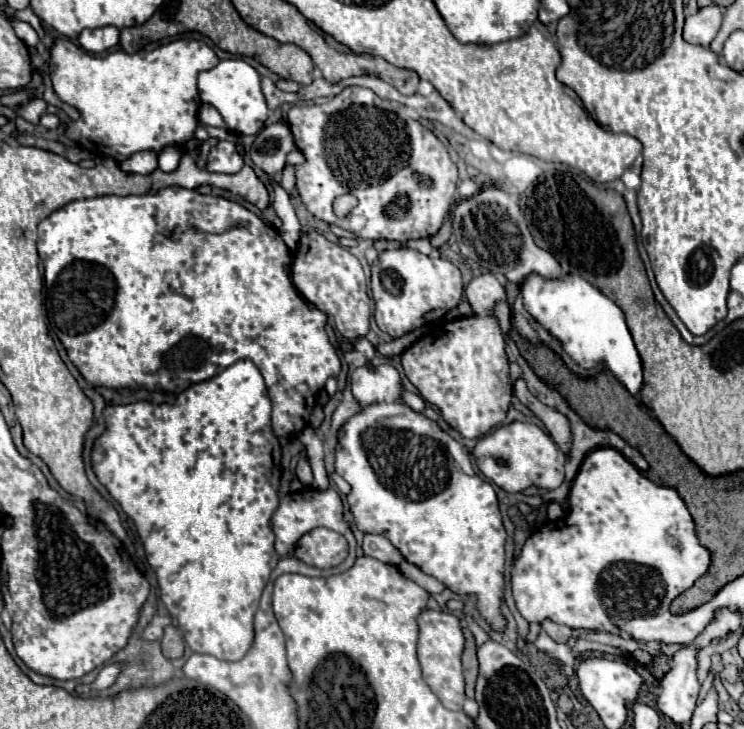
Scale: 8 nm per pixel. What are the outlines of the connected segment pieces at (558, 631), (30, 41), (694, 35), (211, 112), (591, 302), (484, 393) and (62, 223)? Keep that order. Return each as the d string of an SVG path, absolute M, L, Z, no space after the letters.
M545 619L545 621L541 623L541 627L543 627L543 631L547 631L555 641L567 641L567 639L571 637L571 629L569 629L569 627L557 625L557 623L549 621L549 619Z
M9 17L9 21L11 21L11 25L13 25L19 39L23 39L27 45L37 45L37 41L39 41L37 33L33 31L33 27L29 23L23 23L23 21L15 19L15 17Z
M709 5L699 9L695 15L689 15L685 19L683 39L693 45L709 45L713 37L717 35L723 19L723 9L719 5Z
M207 103L201 105L201 109L199 109L199 121L205 127L223 127L225 125L225 121L221 119L221 113L215 107L209 107Z
M529 275L521 287L521 293L529 315L545 329L549 329L581 367L591 369L595 363L605 361L611 373L627 387L631 395L641 393L645 385L643 363L625 325L623 311L609 297L605 297L579 275L569 275L567 279L545 279L541 275Z
M495 275L473 277L465 287L473 315L443 325L435 335L413 343L403 355L401 365L407 379L419 389L421 397L441 411L443 421L467 439L477 439L499 425L511 407L513 381L505 353L505 335L495 317L499 301L507 301L505 287Z
M163 187L157 193L147 195L103 195L81 201L71 201L65 207L53 211L47 219L43 219L37 229L37 250L42 265L45 265L45 309L49 317L51 329L61 339L67 349L69 359L87 379L87 383L101 387L145 387L145 389L163 389L181 393L191 383L199 383L215 377L227 365L233 365L239 359L251 359L257 369L263 373L265 385L269 389L269 397L273 403L271 423L277 437L293 437L299 435L309 425L309 415L315 407L315 397L323 389L329 377L337 377L341 371L341 361L327 339L325 323L327 317L319 309L305 303L305 299L297 293L291 283L291 253L283 243L277 229L265 223L261 217L245 209L233 199L203 195L195 189L185 187Z

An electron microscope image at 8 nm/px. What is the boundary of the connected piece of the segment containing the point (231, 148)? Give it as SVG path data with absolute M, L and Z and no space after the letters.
M219 141L217 145L211 147L207 171L237 173L237 171L241 171L241 167L243 167L243 159L237 153L235 143L231 143L231 141Z

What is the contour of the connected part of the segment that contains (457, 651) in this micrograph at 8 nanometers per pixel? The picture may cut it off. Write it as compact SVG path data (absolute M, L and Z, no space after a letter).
M425 609L417 617L419 621L419 641L417 641L417 655L423 669L423 679L439 697L439 701L451 711L463 711L465 691L463 691L463 629L459 617L449 611L431 611Z

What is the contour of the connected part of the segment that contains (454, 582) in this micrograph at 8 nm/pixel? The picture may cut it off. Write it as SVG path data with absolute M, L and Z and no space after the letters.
M377 365L377 367L357 367L353 373L351 373L351 391L353 391L353 397L357 399L357 403L361 405L361 411L351 417L341 433L339 433L339 445L337 445L337 457L335 457L335 471L351 485L351 493L347 495L347 501L351 505L351 513L357 521L357 527L363 531L363 533L377 533L377 535L383 535L387 537L401 553L403 557L417 565L421 571L425 571L427 575L433 575L435 579L439 579L441 583L445 583L445 587L449 587L453 593L459 593L459 595L467 595L467 593L477 593L479 597L479 611L481 615L485 617L485 621L491 625L491 629L495 631L501 631L505 627L505 621L501 619L499 615L499 603L503 599L503 563L505 563L505 529L503 529L503 523L501 523L501 513L499 513L499 505L497 505L497 495L493 491L493 487L479 479L471 467L471 461L469 461L469 455L463 451L463 447L453 439L449 437L445 431L441 431L441 427L427 419L425 415L413 411L409 405L403 403L403 383L401 383L401 377L399 377L399 371L393 367L393 365Z

